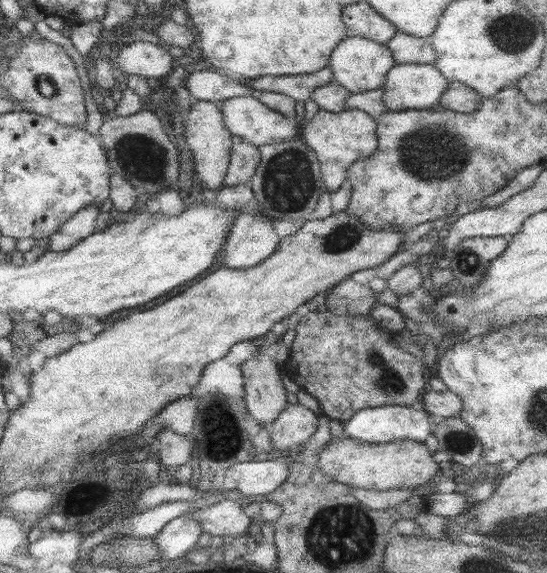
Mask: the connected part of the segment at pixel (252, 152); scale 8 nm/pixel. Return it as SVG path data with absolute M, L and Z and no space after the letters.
M232 135L232 150L225 186L249 184L261 162L261 152L256 145L246 142L241 136Z

